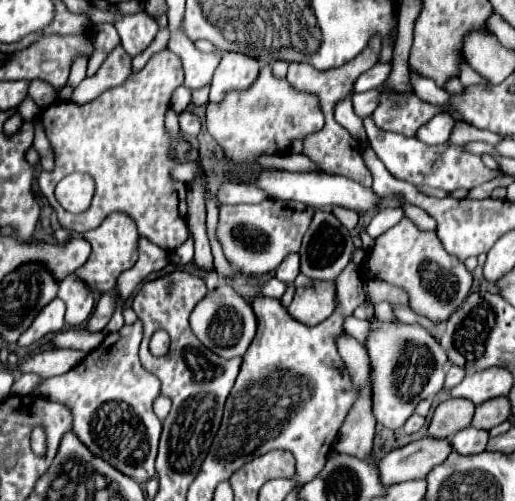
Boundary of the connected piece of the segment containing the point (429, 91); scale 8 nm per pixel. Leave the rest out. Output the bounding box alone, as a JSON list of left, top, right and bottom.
[411,73,449,103]

